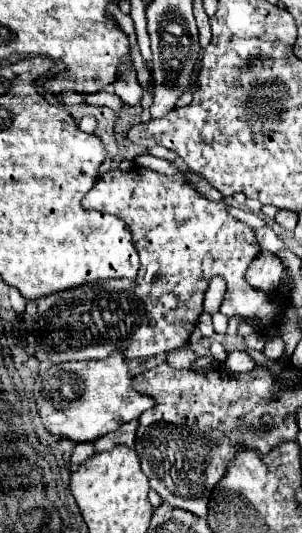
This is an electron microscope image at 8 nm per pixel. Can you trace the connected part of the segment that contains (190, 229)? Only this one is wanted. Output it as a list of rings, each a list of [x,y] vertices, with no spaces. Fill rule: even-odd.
[[[134,166],[132,170],[108,170],[100,176],[96,186],[82,198],[82,206],[86,210],[108,212],[122,218],[132,230],[134,246],[140,254],[140,274],[136,280],[106,280],[98,284],[80,286],[74,290],[66,290],[60,294],[52,294],[40,298],[38,304],[28,302],[26,314],[18,320],[16,328],[26,326],[26,346],[28,352],[38,360],[50,360],[52,364],[62,364],[68,360],[102,360],[116,350],[124,350],[126,358],[150,358],[156,354],[164,354],[174,348],[182,348],[188,344],[192,330],[196,328],[198,316],[202,312],[204,294],[212,276],[224,276],[226,294],[222,300],[222,314],[226,316],[244,316],[248,322],[256,324],[260,332],[270,326],[280,326],[286,302],[278,300],[272,294],[264,294],[246,284],[244,274],[250,262],[258,256],[260,246],[252,228],[244,222],[236,220],[228,214],[228,206],[224,202],[210,202],[202,198],[184,176],[164,176],[154,170]]]

